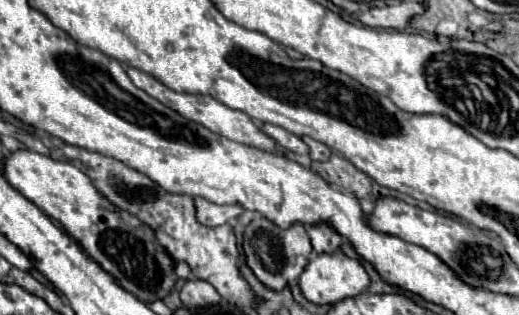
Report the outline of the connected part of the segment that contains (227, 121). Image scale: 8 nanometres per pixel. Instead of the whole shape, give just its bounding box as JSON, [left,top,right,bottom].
[127,68,277,152]

